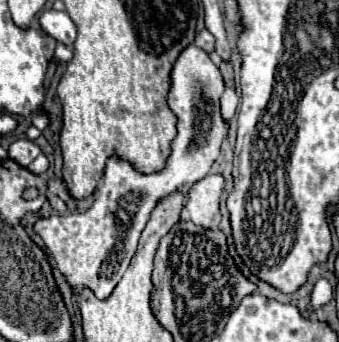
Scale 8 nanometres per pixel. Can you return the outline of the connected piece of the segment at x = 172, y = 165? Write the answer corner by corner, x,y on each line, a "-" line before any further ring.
187,46
171,72
169,106
179,122
165,168
157,174
139,174
129,162
109,158
97,198
87,212
37,220
35,232
43,238
49,256
57,260
61,274
69,280
73,290
89,286
99,298
107,298
125,274
155,204
209,174
219,156
219,146
223,138
227,138
227,124
219,112
223,90
225,84
221,72
211,58
197,46

